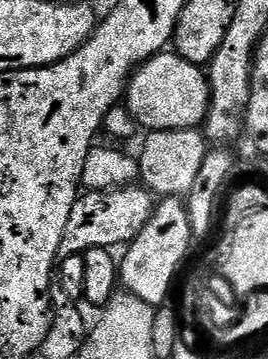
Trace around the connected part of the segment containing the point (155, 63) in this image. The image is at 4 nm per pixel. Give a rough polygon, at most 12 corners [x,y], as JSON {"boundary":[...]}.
{"boundary":[[174,53],[131,76],[126,107],[148,132],[202,128],[208,72]]}

